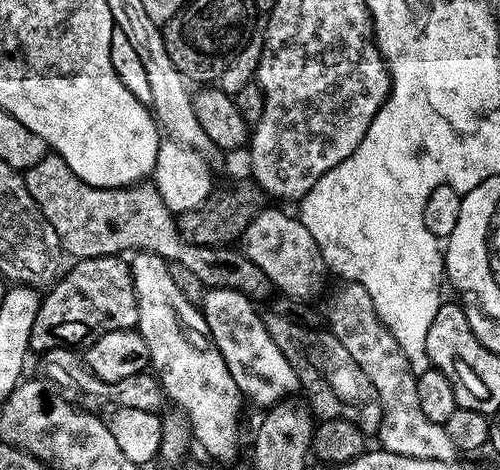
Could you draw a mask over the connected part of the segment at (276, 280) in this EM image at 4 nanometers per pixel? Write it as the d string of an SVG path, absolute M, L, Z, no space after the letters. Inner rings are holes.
M264 207L260 210L255 218L248 224L241 239L241 249L247 258L253 260L259 268L265 272L272 285L282 294L292 298L309 300L317 295L327 277L327 269L324 259L317 246L317 242L309 232L309 228L305 228L302 221L294 215L289 216L287 213L277 209Z

